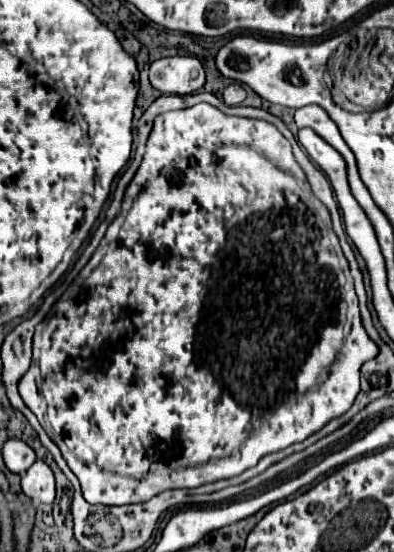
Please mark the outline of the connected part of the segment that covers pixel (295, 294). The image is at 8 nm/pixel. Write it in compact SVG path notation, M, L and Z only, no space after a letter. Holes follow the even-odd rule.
M206 103L158 115L146 143L146 155L126 189L122 213L118 217L124 223L118 233L110 227L108 235L112 235L112 241L102 241L100 253L104 255L100 263L88 275L80 275L52 309L52 321L44 331L40 351L42 393L38 393L38 361L32 361L28 373L20 379L20 395L24 403L46 431L52 429L50 437L60 447L68 467L80 479L82 495L88 503L144 503L166 489L200 487L204 483L234 477L248 467L254 467L264 455L304 441L330 419L352 407L360 391L360 367L378 355L378 347L362 327L348 261L344 253L336 253L334 249L338 245L332 239L330 213L322 201L310 193L306 175L294 161L290 143L272 123L230 117ZM346 323L350 325L350 331L344 337Z

